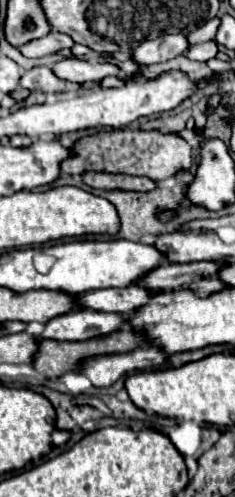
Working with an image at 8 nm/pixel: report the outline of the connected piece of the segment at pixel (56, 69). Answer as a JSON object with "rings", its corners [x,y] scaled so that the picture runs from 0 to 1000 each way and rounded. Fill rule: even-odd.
{"rings":[[[298,113],[298,117],[264,117],[255,125],[238,125],[221,133],[221,145],[264,157],[264,161],[289,161],[289,165],[323,165],[323,169],[349,169],[349,165],[417,165],[451,153],[511,153],[511,157],[536,157],[553,161],[553,149],[579,133],[553,129],[553,125],[528,125],[519,137],[485,133],[485,129],[460,129],[460,125],[417,125],[417,121],[340,121],[323,113]]]}

